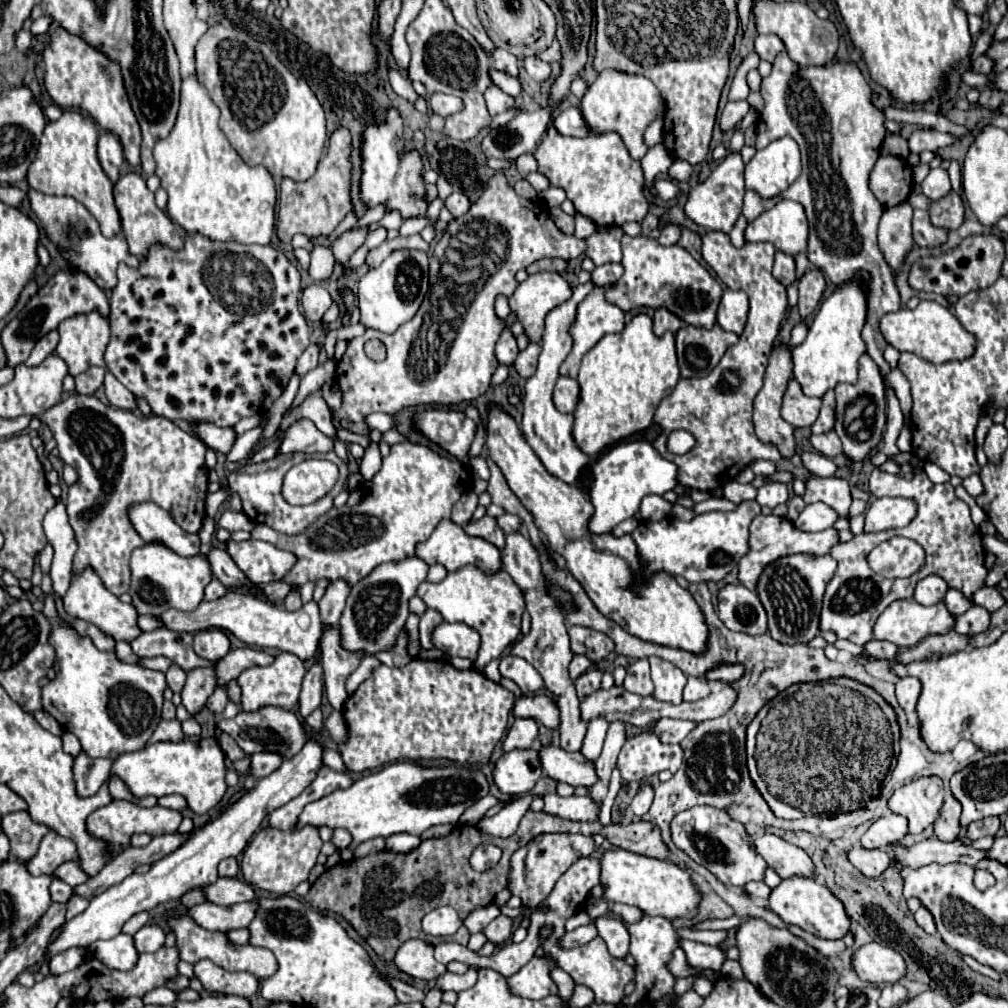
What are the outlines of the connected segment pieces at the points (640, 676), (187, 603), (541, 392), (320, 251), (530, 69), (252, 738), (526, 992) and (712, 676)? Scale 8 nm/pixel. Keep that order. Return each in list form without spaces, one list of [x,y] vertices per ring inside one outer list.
[[[635,660],[627,668],[623,688],[627,692],[637,694],[637,696],[651,696],[653,694],[653,682],[649,676],[649,660]]]
[[[206,517],[200,530],[201,548],[195,556],[179,556],[171,548],[161,542],[149,542],[141,548],[133,550],[131,556],[131,598],[133,606],[139,614],[163,614],[167,608],[177,608],[191,612],[203,600],[205,586],[213,580],[211,564],[209,564],[209,550],[215,532],[214,519]]]
[[[579,284],[571,288],[571,298],[565,300],[563,304],[555,306],[547,318],[545,318],[545,334],[541,340],[541,356],[539,356],[539,366],[537,372],[527,380],[525,384],[525,400],[523,400],[523,434],[527,444],[533,448],[533,452],[539,456],[539,460],[543,462],[543,466],[547,468],[549,474],[553,474],[555,478],[567,482],[567,484],[575,484],[579,474],[583,472],[583,468],[589,464],[589,456],[583,454],[579,450],[579,446],[573,440],[573,414],[563,414],[553,406],[553,386],[559,378],[559,366],[561,362],[567,358],[571,346],[573,346],[573,338],[569,334],[571,324],[575,322],[577,316],[577,306],[585,300],[585,296],[591,292],[593,288],[587,284]]]
[[[315,246],[311,254],[311,266],[309,266],[309,276],[317,280],[329,280],[335,268],[335,258],[329,246]]]
[[[525,58],[523,66],[525,66],[527,74],[537,82],[545,82],[551,76],[551,66],[539,58]]]
[[[267,706],[265,710],[257,710],[257,714],[245,714],[243,710],[235,718],[223,718],[219,722],[219,730],[227,732],[239,746],[241,750],[251,756],[255,752],[275,752],[283,760],[293,758],[305,744],[305,726],[303,720],[291,712],[291,710],[277,710]]]
[[[545,956],[545,958],[533,958],[527,966],[523,966],[517,974],[507,978],[507,986],[513,994],[539,1000],[551,994],[557,994],[557,986],[549,976],[549,970],[555,966],[555,962]]]
[[[719,666],[719,668],[713,668],[713,670],[709,670],[709,674],[707,674],[707,678],[709,680],[721,680],[721,682],[731,682],[731,680],[737,680],[737,678],[741,678],[741,674],[743,674],[743,670],[741,670],[741,666]]]

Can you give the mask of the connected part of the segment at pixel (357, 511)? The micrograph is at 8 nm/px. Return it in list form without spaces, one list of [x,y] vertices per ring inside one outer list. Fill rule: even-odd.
[[[403,442],[391,446],[391,454],[383,458],[381,470],[373,476],[371,492],[357,506],[331,508],[327,514],[311,522],[305,532],[295,536],[281,534],[265,524],[255,524],[251,538],[265,540],[297,556],[295,566],[281,578],[281,582],[291,586],[283,606],[287,610],[299,610],[299,592],[305,582],[327,578],[329,584],[345,580],[353,586],[379,564],[401,562],[413,556],[417,542],[429,538],[437,522],[451,516],[453,504],[469,490],[469,486],[471,476],[459,460],[443,458],[427,446]]]

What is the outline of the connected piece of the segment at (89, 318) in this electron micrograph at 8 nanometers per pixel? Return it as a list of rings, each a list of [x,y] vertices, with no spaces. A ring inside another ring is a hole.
[[[97,312],[79,314],[79,316],[73,316],[71,320],[63,320],[57,330],[59,330],[61,340],[59,340],[55,352],[59,358],[65,360],[71,376],[77,376],[91,366],[105,366],[103,354],[105,354],[105,348],[109,344],[109,336],[111,336],[109,322],[105,318],[101,318]]]

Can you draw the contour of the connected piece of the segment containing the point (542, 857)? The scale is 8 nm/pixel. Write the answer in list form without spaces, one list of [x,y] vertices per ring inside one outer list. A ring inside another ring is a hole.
[[[539,834],[527,846],[519,848],[511,858],[511,884],[509,890],[515,896],[521,896],[525,906],[537,906],[553,890],[557,878],[581,856],[587,856],[595,850],[593,838],[583,834]]]

